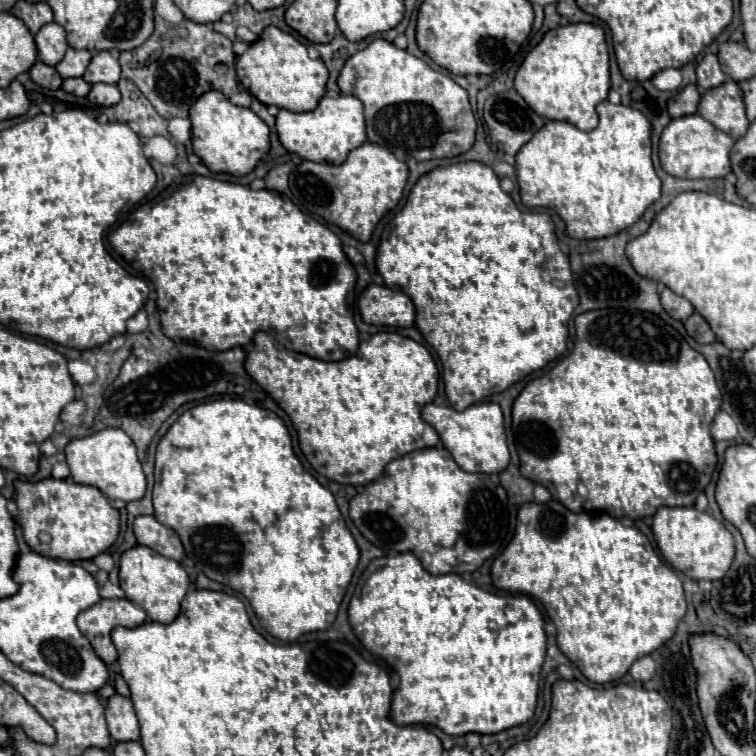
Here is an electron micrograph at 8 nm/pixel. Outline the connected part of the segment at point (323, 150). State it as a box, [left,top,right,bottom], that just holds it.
[277,94,367,164]

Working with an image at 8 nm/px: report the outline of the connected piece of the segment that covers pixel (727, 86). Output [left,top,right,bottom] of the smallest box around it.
[697,80,749,140]

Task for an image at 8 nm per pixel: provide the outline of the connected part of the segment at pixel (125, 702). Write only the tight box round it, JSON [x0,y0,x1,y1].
[105,694,139,742]

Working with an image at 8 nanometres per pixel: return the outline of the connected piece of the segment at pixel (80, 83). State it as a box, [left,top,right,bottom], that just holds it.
[61,78,91,96]

